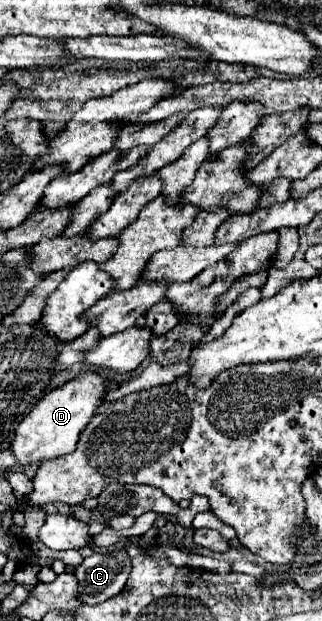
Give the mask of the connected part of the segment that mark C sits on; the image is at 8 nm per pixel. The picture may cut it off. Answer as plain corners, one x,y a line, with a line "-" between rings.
126,550
114,554
92,554
74,570
78,578
78,600
84,604
100,604
114,598
124,588
132,564

